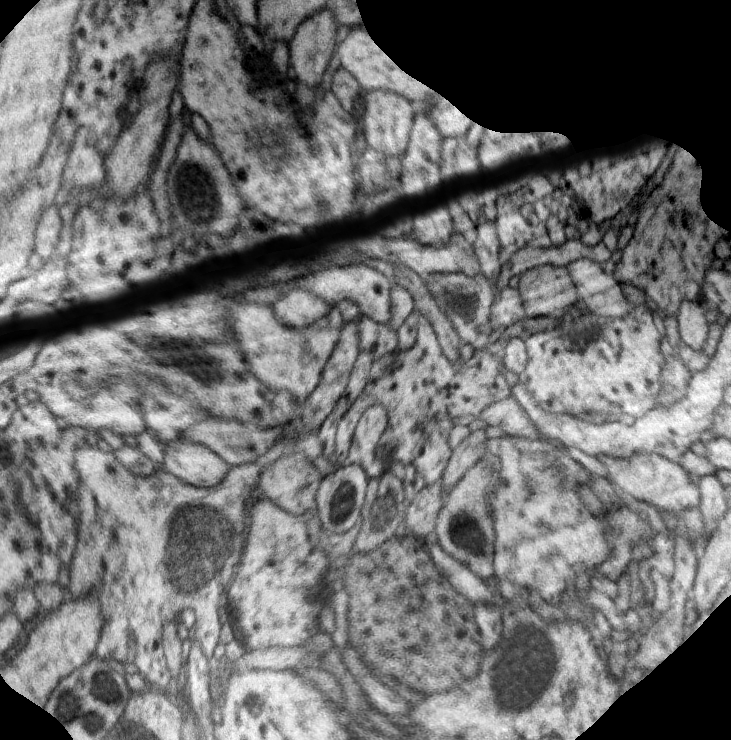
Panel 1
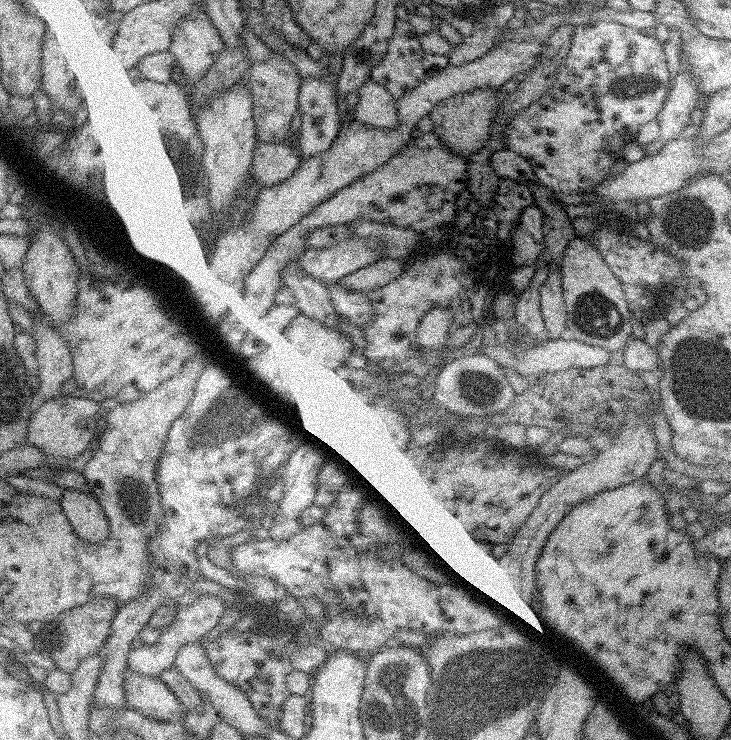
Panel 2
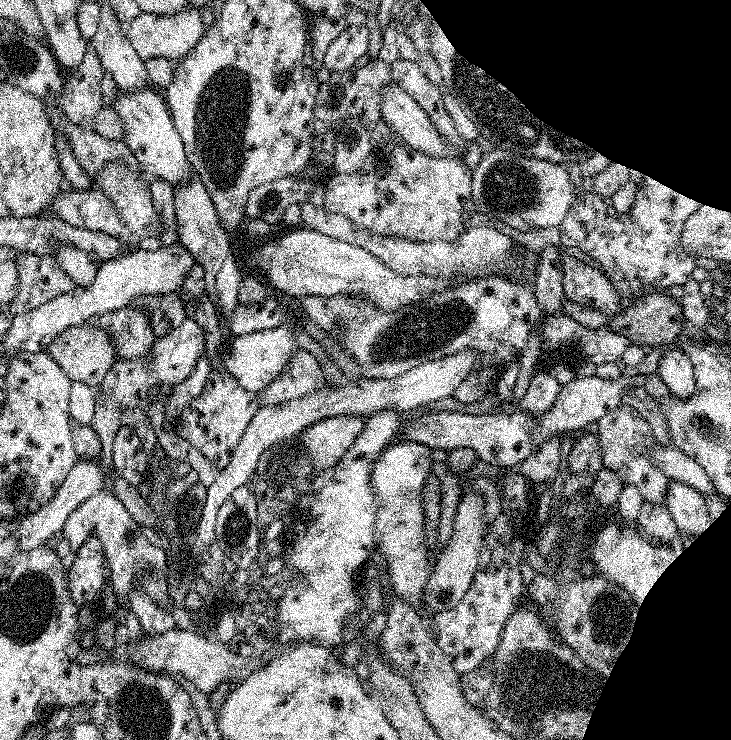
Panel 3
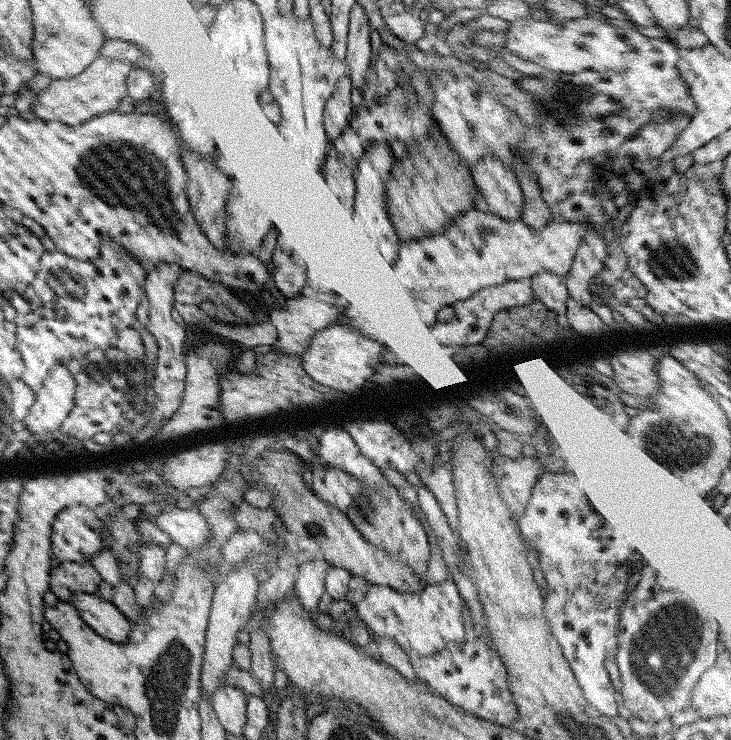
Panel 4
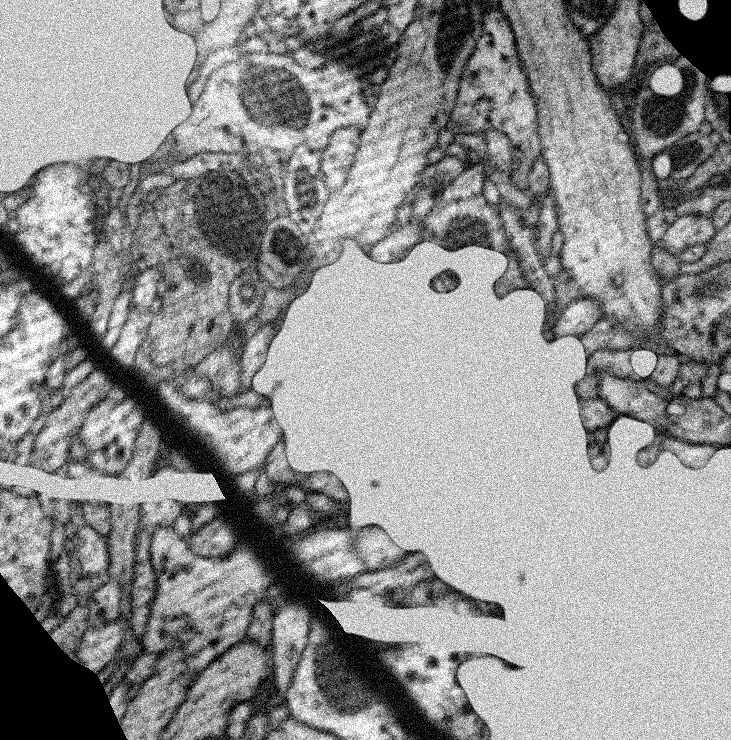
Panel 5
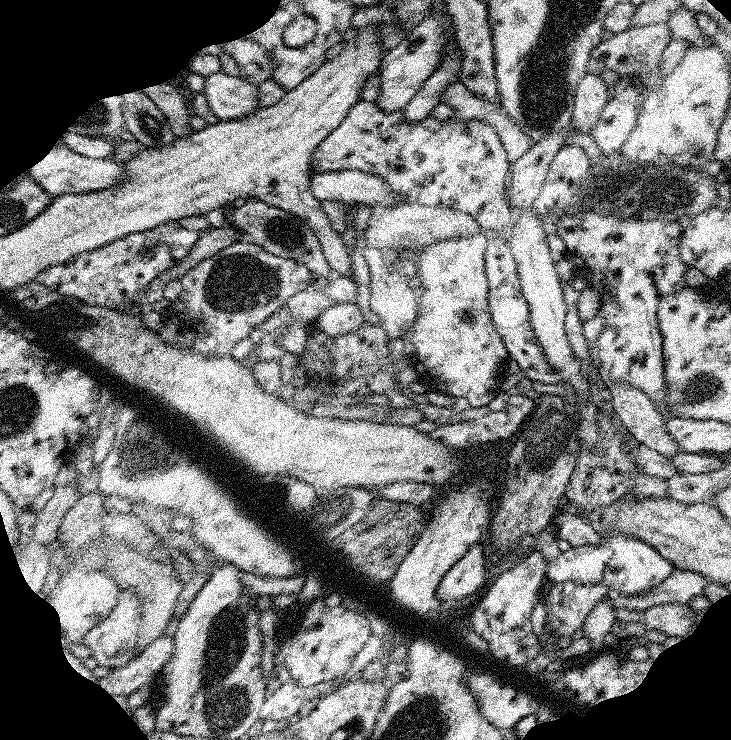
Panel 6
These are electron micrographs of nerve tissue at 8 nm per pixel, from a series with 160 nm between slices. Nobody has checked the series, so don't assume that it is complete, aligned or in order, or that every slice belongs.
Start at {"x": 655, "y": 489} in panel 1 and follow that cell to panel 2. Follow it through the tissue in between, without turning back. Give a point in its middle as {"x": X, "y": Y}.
{"x": 669, "y": 170}

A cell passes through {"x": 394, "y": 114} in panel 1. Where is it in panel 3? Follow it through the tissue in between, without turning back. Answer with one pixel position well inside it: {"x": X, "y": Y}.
{"x": 120, "y": 58}

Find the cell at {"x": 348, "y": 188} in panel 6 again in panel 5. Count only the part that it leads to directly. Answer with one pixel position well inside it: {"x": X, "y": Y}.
{"x": 581, "y": 315}

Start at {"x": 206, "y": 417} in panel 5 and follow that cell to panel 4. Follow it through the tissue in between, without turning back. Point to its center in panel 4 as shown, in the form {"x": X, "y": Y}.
{"x": 341, "y": 357}

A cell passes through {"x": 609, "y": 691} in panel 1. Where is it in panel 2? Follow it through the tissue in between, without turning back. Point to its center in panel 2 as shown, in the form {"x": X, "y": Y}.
{"x": 717, "y": 407}

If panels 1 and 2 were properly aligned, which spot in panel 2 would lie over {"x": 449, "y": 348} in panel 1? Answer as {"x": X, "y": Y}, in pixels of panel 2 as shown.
{"x": 446, "y": 220}

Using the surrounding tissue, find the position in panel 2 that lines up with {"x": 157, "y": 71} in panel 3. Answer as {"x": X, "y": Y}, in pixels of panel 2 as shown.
{"x": 166, "y": 59}

